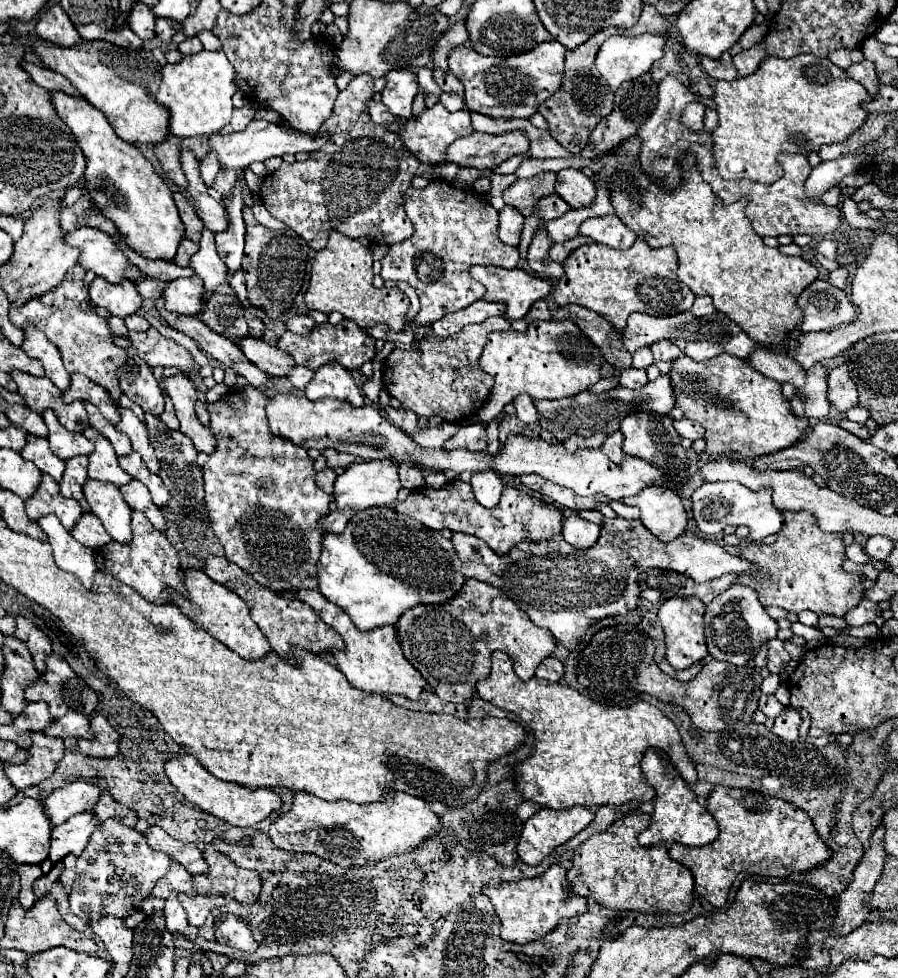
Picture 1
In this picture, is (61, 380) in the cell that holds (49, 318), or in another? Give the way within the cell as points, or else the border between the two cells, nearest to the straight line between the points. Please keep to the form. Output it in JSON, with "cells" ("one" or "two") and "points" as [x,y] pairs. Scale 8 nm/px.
{"cells":"two","points":[[25,330],[29,326],[34,326],[38,331],[44,333],[58,347],[64,367],[71,374]]}

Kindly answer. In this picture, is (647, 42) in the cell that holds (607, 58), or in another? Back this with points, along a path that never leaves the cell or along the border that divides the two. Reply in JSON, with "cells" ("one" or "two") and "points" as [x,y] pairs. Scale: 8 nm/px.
{"cells":"one","points":[[627,52]]}

